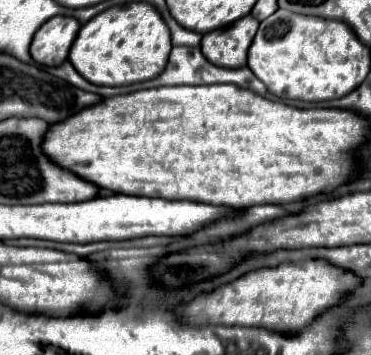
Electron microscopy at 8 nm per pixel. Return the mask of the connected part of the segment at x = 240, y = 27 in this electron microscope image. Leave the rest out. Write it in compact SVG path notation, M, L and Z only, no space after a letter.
M245 16L227 28L219 28L203 34L201 50L209 62L223 68L239 68L247 64L247 50L253 42L259 22L253 16Z

